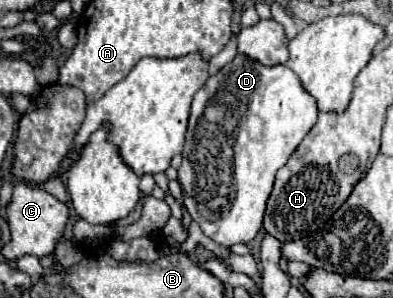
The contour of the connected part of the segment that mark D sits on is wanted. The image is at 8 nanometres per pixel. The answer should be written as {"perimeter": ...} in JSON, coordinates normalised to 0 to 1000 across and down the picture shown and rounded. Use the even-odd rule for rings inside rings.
{"perimeter":[[[606,178],[550,252],[534,252],[534,265],[494,319],[463,554],[453,567],[453,614],[468,648],[473,701],[524,795],[570,829],[631,815],[651,795],[667,768],[667,728],[702,574],[733,540],[779,446],[799,426],[804,393],[804,332],[768,292],[758,252],[748,252],[748,238],[728,218],[677,225]]]}

